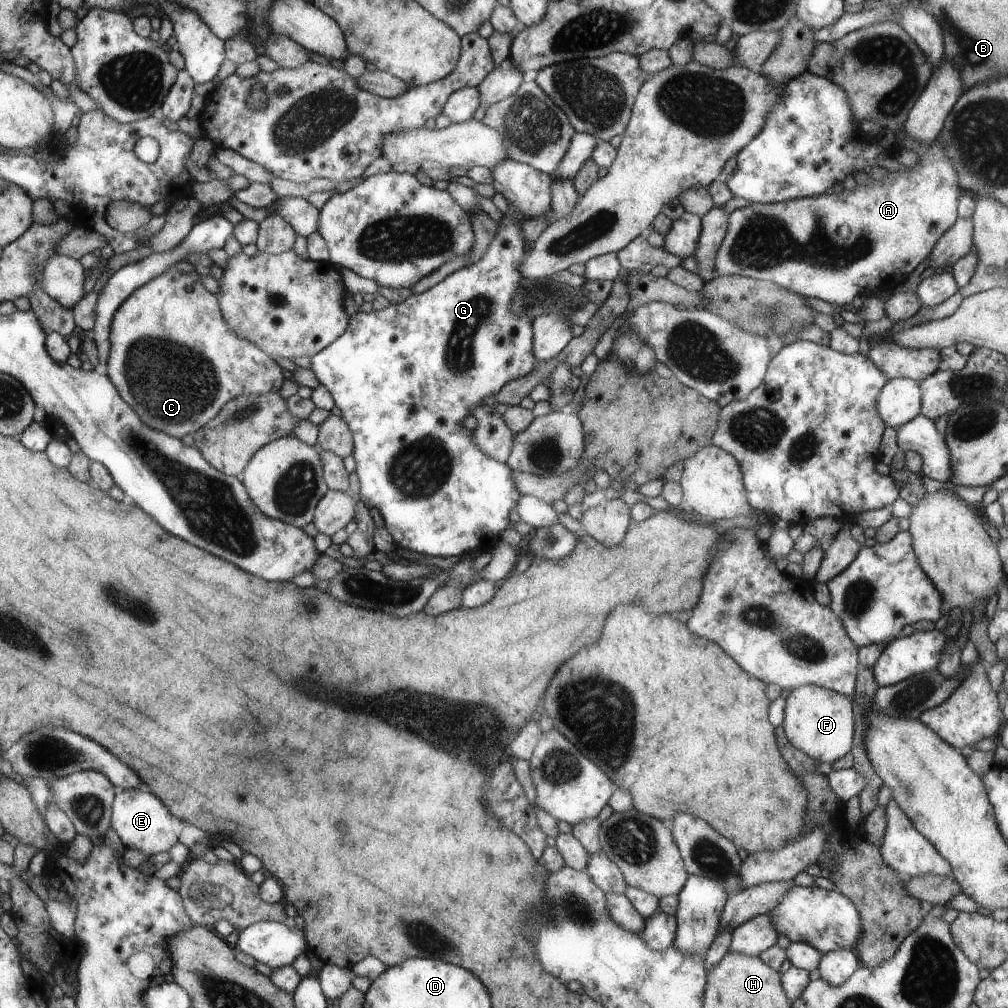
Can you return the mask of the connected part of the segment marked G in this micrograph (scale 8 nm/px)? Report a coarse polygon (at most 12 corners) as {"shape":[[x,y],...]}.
{"shape":[[525,214],[310,358],[396,549],[490,552],[522,495],[460,420],[538,364]]}

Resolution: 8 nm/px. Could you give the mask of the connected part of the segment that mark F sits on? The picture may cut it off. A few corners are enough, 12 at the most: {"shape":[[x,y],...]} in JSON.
{"shape":[[815,685],[790,691],[784,734],[819,763],[854,748],[854,703]]}

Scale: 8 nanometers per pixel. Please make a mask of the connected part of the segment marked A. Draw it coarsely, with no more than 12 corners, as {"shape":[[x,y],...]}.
{"shape":[[942,143],[852,192],[728,215],[720,275],[834,307],[958,220]]}

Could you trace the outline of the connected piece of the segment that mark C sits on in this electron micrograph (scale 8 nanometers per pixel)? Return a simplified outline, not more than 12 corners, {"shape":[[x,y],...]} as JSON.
{"shape":[[198,272],[114,314],[108,379],[182,439],[282,368],[235,333]]}

